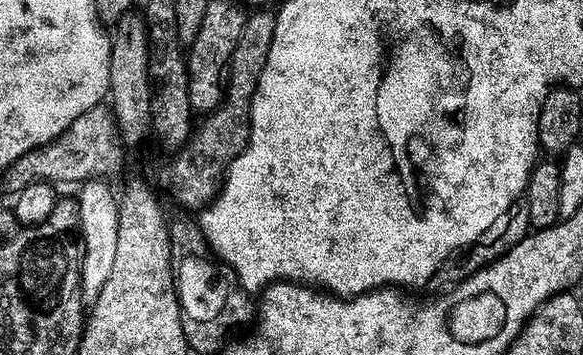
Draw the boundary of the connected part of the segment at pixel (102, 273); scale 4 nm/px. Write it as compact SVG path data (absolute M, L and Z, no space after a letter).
M88 180L79 187L78 197L78 238L82 243L80 252L80 292L79 297L91 304L98 300L98 292L102 292L102 284L106 284L110 276L110 268L114 268L114 251L118 248L118 198L104 180Z

